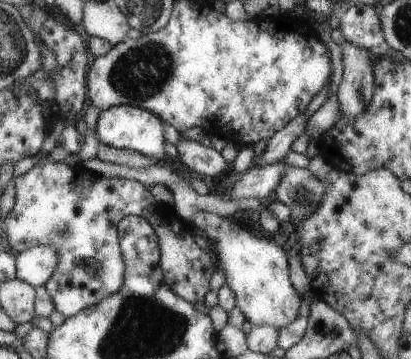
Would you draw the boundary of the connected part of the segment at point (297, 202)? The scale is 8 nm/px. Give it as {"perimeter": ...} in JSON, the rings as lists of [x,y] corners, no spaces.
{"perimeter":[[[288,166],[275,187],[273,197],[282,201],[291,209],[289,222],[296,229],[315,209],[321,205],[321,199],[327,191],[327,185],[307,168]]]}

